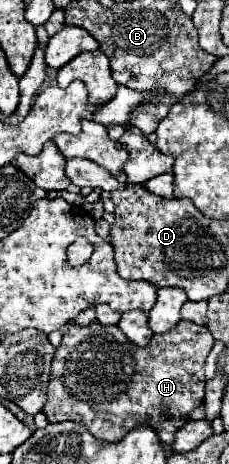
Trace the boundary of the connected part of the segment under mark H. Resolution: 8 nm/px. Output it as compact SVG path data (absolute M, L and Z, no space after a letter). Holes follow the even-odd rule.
M92 321L86 327L68 325L62 333L62 345L56 349L52 359L50 383L46 391L48 399L42 407L42 413L48 417L48 423L82 423L88 431L92 431L96 439L108 443L122 441L124 435L138 425L150 425L158 433L160 441L172 445L176 431L184 423L184 417L194 407L200 407L204 401L204 363L212 345L212 333L192 321L180 321L168 333L154 335L148 347L138 347L130 343L116 325L102 325L98 321ZM162 409L168 409L168 415L164 415Z

